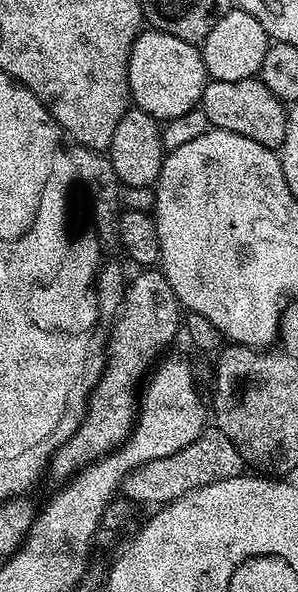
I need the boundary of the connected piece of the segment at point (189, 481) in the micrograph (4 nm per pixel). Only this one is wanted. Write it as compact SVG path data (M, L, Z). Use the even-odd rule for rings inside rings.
M205 430L196 440L189 442L185 450L177 450L177 454L169 454L169 458L157 458L134 468L124 478L121 492L136 506L162 506L201 486L225 482L225 478L237 478L244 475L244 472L245 465L237 446L233 446L233 442L229 442L223 432Z

